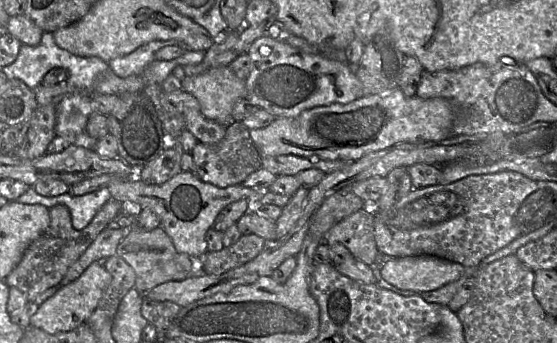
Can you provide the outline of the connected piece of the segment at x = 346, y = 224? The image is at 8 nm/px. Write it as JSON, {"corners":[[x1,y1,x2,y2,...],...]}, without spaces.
{"corners":[[368,207,362,208,336,223,326,234,326,241,330,245,335,243,343,244,356,259,367,265,377,262,380,265,389,257,381,255,378,251,374,237,374,214]]}

